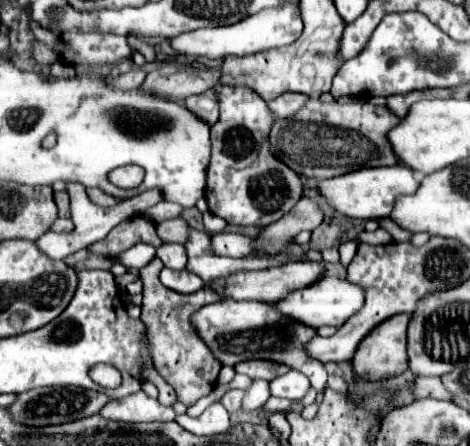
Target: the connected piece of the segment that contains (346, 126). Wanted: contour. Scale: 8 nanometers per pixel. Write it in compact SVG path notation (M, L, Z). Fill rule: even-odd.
M309 99L299 115L275 119L269 131L271 153L297 175L309 179L331 179L363 167L397 165L397 157L387 141L387 131L395 127L395 123L399 123L399 117L387 107L375 107L365 101L323 103Z

